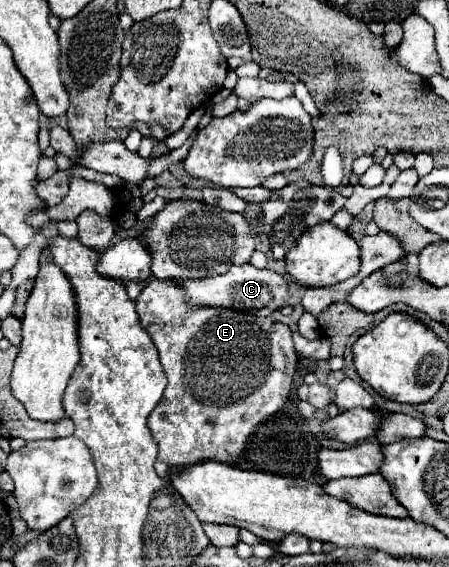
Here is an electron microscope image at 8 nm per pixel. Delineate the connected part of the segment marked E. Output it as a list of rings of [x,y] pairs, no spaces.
[[[154,277],[146,281],[142,295],[138,295],[136,313],[142,327],[152,337],[168,377],[162,401],[148,417],[148,427],[158,445],[158,461],[166,463],[170,469],[190,467],[208,459],[234,463],[234,459],[244,455],[256,427],[280,411],[288,401],[296,371],[296,351],[290,327],[272,317],[254,317],[224,307],[194,309],[186,303],[186,293],[178,287],[178,281]]]

